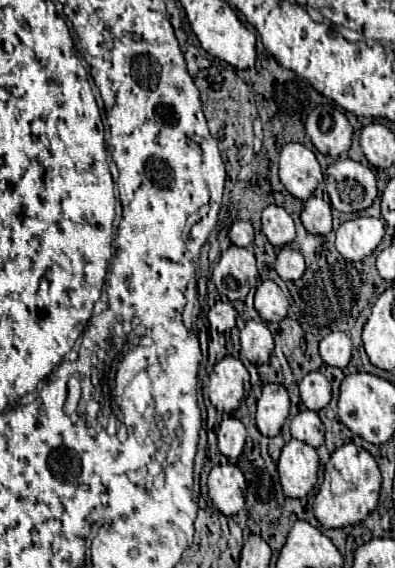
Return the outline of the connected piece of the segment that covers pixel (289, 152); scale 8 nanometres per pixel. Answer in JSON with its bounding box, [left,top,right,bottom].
[279,142,323,200]

